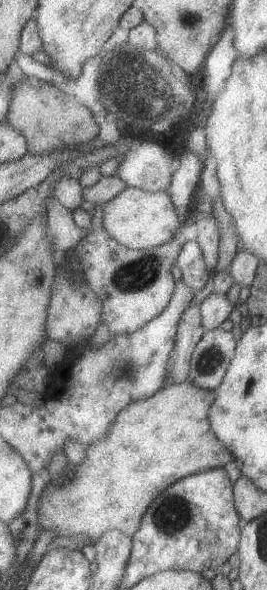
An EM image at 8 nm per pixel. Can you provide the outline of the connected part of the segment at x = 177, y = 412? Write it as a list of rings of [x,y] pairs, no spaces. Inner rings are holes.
[[[188,380],[184,383],[167,385],[153,393],[152,397],[124,407],[114,419],[112,429],[106,433],[106,437],[85,448],[86,459],[82,461],[82,465],[74,467],[59,483],[48,483],[38,503],[39,530],[53,531],[55,537],[84,536],[94,546],[110,529],[122,531],[124,535],[133,537],[142,523],[148,505],[164,489],[194,473],[218,467],[232,467],[234,460],[232,453],[216,439],[216,435],[210,429],[208,411],[214,397],[216,397],[214,391],[206,391]]]

